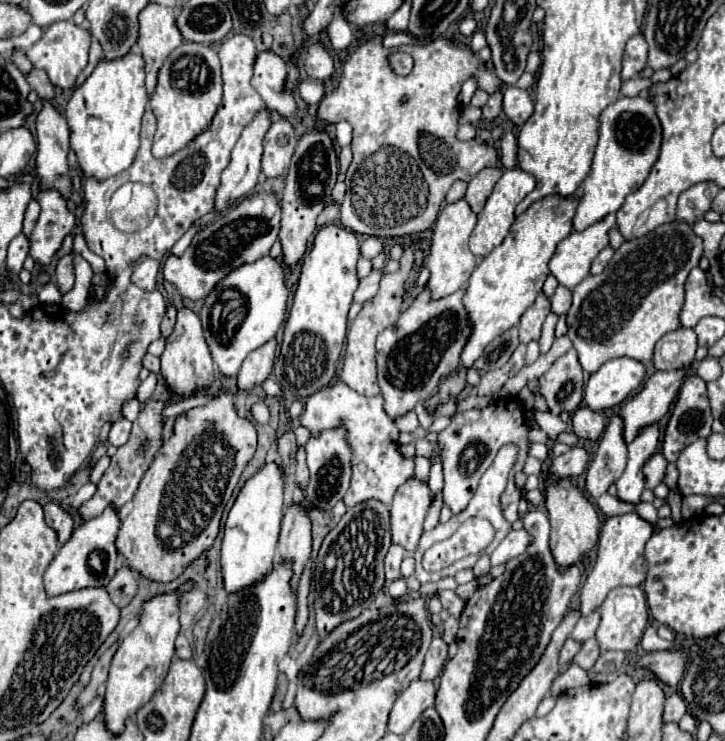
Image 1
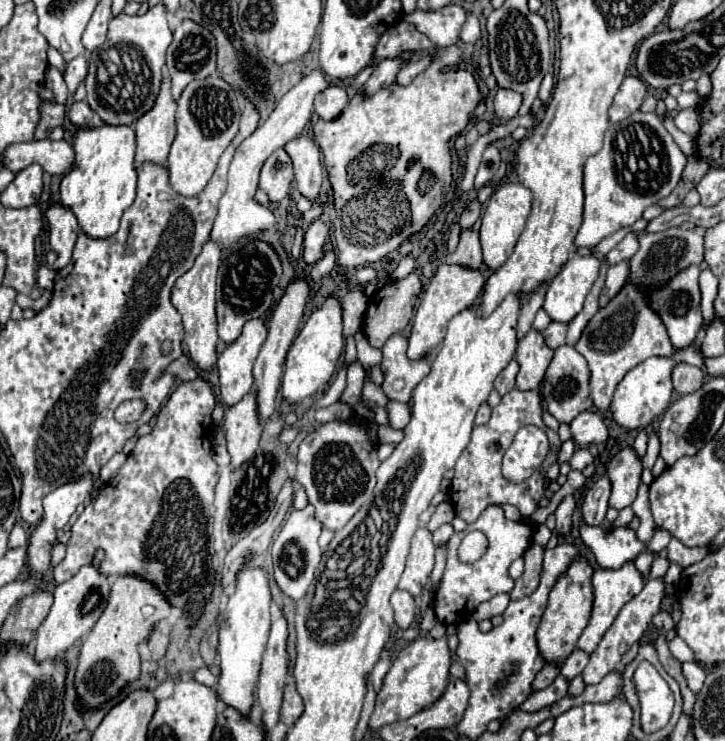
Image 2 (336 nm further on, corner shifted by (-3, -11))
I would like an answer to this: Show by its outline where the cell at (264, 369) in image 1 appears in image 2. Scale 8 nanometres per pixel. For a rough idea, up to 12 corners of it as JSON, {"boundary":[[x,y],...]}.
{"boundary":[[254,391],[226,409],[226,447],[236,471],[262,433]]}

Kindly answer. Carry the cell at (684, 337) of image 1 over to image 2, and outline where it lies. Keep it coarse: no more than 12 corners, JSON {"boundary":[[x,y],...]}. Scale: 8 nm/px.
{"boundary":[[680,363],[674,367],[674,391],[692,393],[704,383],[698,367]]}

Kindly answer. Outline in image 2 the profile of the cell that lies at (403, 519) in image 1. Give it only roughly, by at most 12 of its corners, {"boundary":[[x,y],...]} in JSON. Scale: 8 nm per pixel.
{"boundary":[[414,533],[398,589],[420,595],[434,567],[432,533]]}

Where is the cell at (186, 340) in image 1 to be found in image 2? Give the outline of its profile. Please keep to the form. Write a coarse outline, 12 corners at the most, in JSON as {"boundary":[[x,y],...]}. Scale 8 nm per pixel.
{"boundary":[[180,383],[72,525],[92,565],[204,613],[216,585],[214,393]]}

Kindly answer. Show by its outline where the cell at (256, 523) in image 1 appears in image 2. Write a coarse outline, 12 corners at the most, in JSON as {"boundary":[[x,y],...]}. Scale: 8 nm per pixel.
{"boundary":[[260,567],[238,573],[220,627],[218,699],[250,715],[270,631]]}

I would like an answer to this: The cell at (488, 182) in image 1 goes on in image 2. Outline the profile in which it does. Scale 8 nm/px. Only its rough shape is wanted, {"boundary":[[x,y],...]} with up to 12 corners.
{"boundary":[[474,229],[462,231],[458,249],[444,263],[482,267],[482,249]]}

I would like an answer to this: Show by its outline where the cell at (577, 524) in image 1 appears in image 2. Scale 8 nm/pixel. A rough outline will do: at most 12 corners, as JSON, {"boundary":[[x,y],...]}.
{"boundary":[[580,557],[552,587],[536,643],[546,663],[576,649],[592,611]]}

